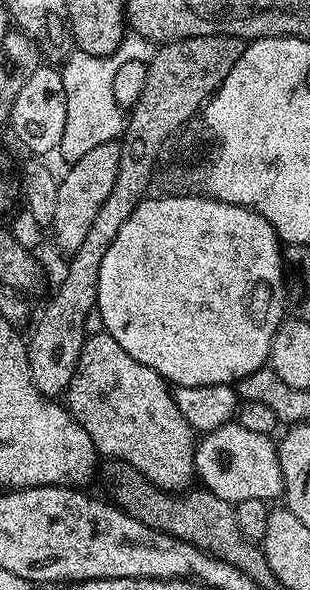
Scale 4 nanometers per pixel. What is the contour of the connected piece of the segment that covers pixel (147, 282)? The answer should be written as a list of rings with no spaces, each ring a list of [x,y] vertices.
[[[182,193],[163,195],[160,199],[144,197],[133,209],[133,213],[121,225],[121,233],[113,237],[109,249],[105,249],[105,261],[101,261],[101,273],[97,285],[97,316],[103,322],[102,330],[129,353],[141,365],[153,369],[168,384],[175,387],[196,387],[197,385],[235,385],[239,379],[265,367],[271,354],[273,337],[285,318],[285,276],[283,274],[283,247],[273,225],[265,221],[256,211],[242,207],[239,203],[218,203],[203,195]]]

